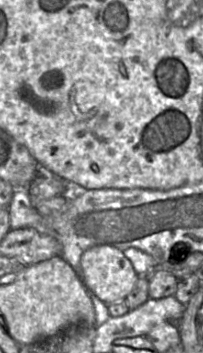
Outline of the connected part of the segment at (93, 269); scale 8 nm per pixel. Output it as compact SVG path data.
M110 245L87 249L80 259L79 276L89 292L107 305L125 300L139 278L124 253Z

